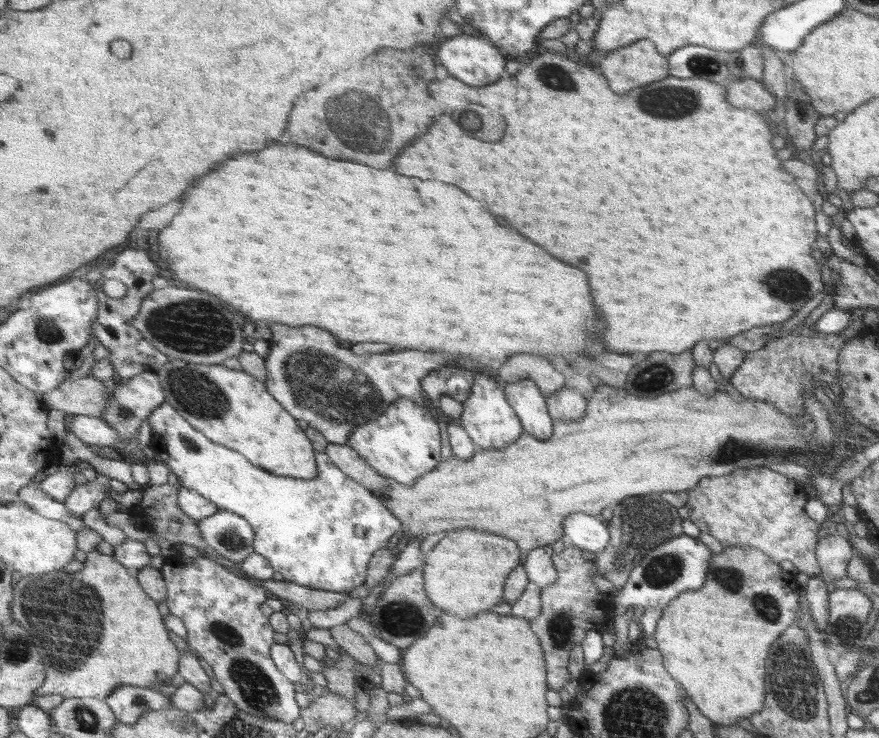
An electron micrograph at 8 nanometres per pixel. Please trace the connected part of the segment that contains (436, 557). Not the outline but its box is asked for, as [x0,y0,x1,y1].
[423,528,524,616]

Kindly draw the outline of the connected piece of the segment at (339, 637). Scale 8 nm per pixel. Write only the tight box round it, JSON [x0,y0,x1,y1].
[329,625,381,668]

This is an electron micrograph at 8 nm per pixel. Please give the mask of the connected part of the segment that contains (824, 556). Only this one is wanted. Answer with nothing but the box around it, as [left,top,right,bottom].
[817,534,853,579]

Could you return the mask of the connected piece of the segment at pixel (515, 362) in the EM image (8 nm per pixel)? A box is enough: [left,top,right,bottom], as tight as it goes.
[494,354,567,396]

